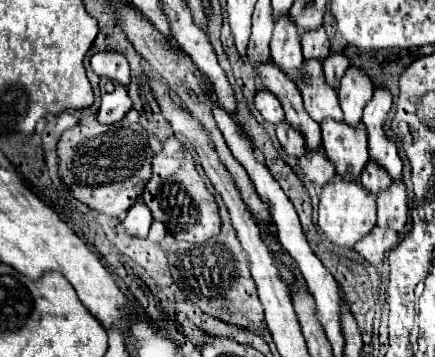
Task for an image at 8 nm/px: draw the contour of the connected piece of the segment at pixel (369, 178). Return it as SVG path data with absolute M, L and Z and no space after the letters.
M369 161L367 169L365 169L363 175L361 175L361 183L367 185L367 187L371 187L373 195L375 195L375 193L379 193L383 187L387 187L387 183L391 183L391 179L389 179L389 173L387 173L381 165Z

